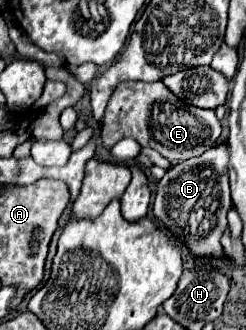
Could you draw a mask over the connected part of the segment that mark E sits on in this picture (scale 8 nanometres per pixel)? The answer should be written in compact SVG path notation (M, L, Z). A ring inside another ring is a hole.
M123 81L115 87L109 97L105 123L101 131L101 141L107 149L111 149L123 137L137 139L143 147L151 147L159 151L169 161L189 159L211 149L221 135L221 123L215 117L215 111L197 109L193 105L183 103L175 97L161 81L143 83L143 81Z

